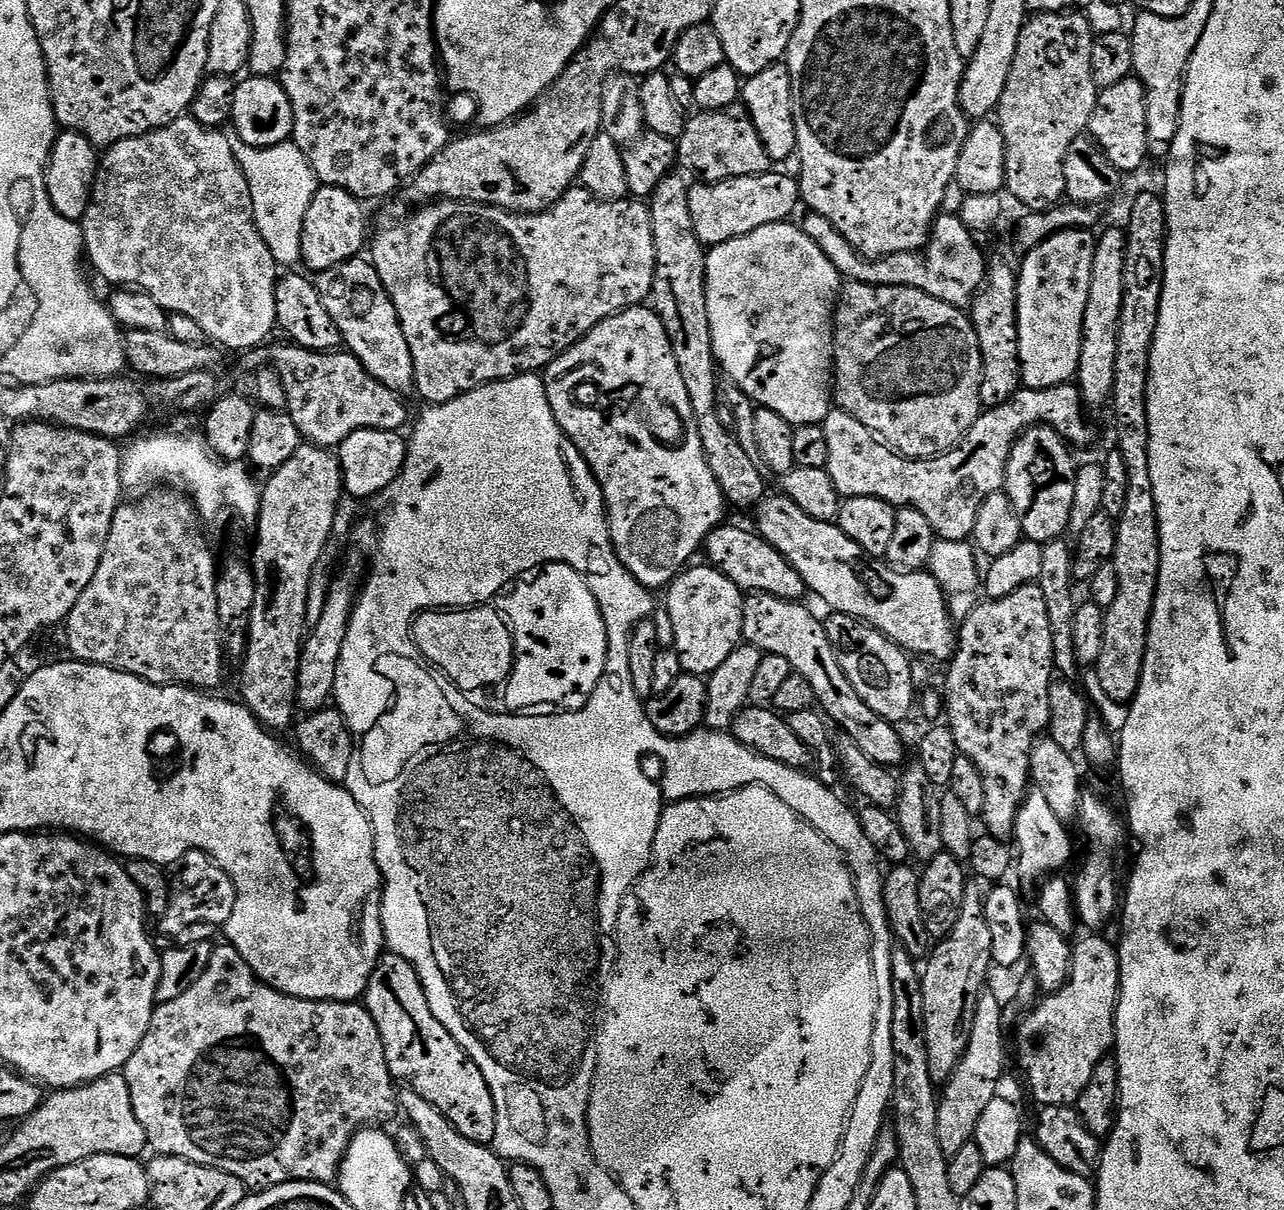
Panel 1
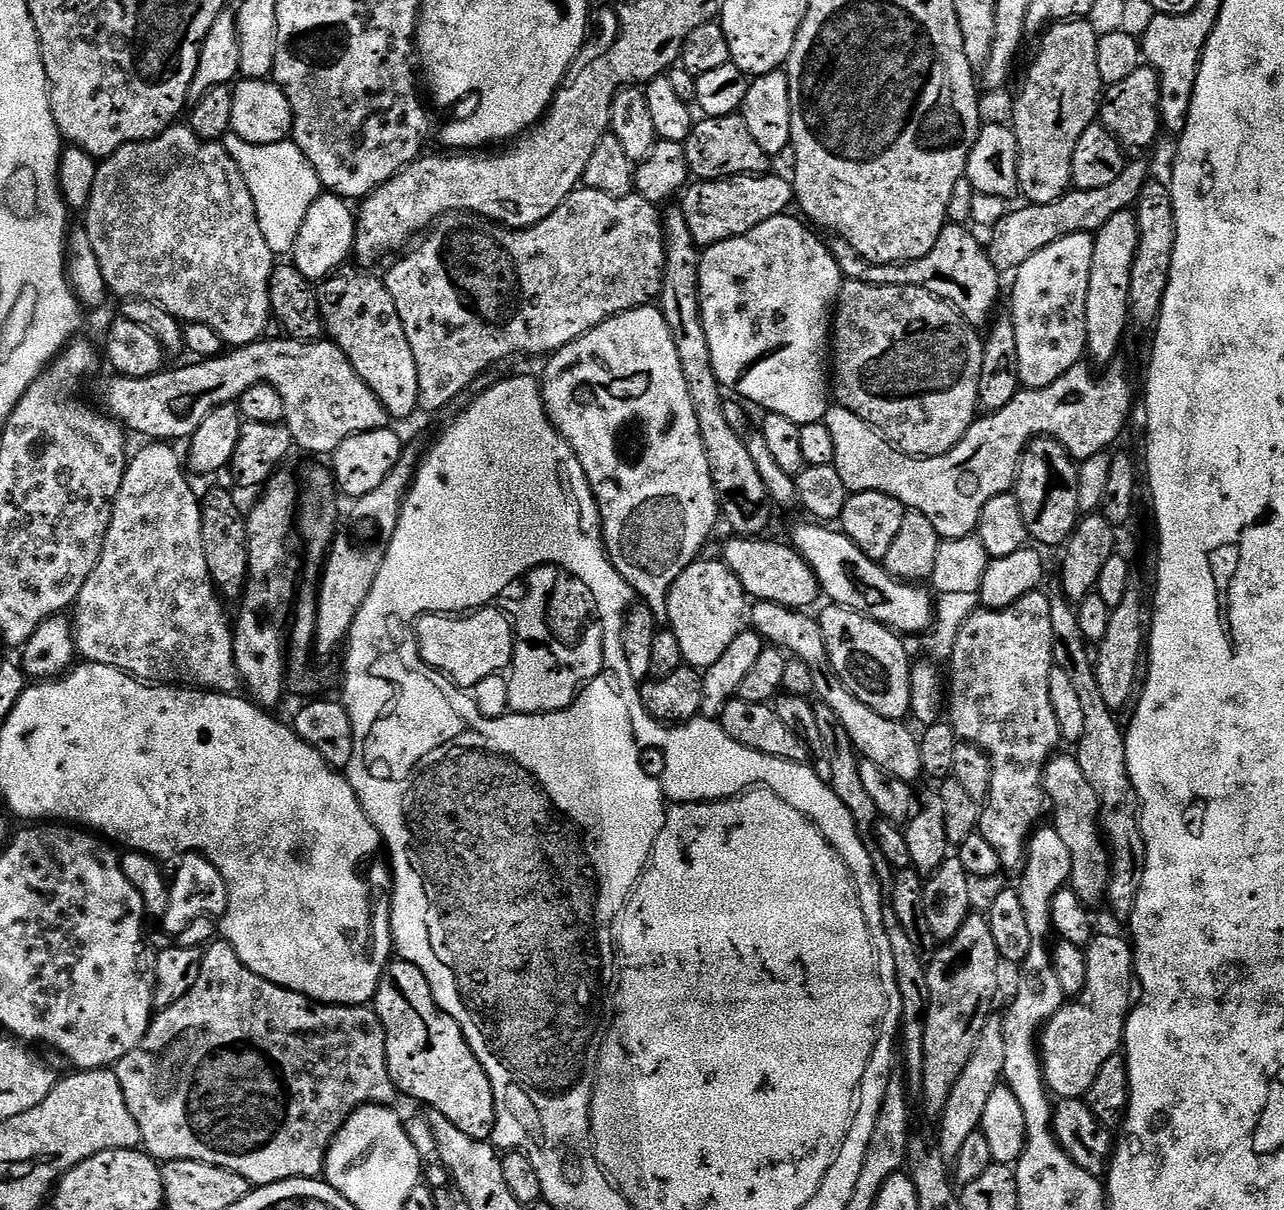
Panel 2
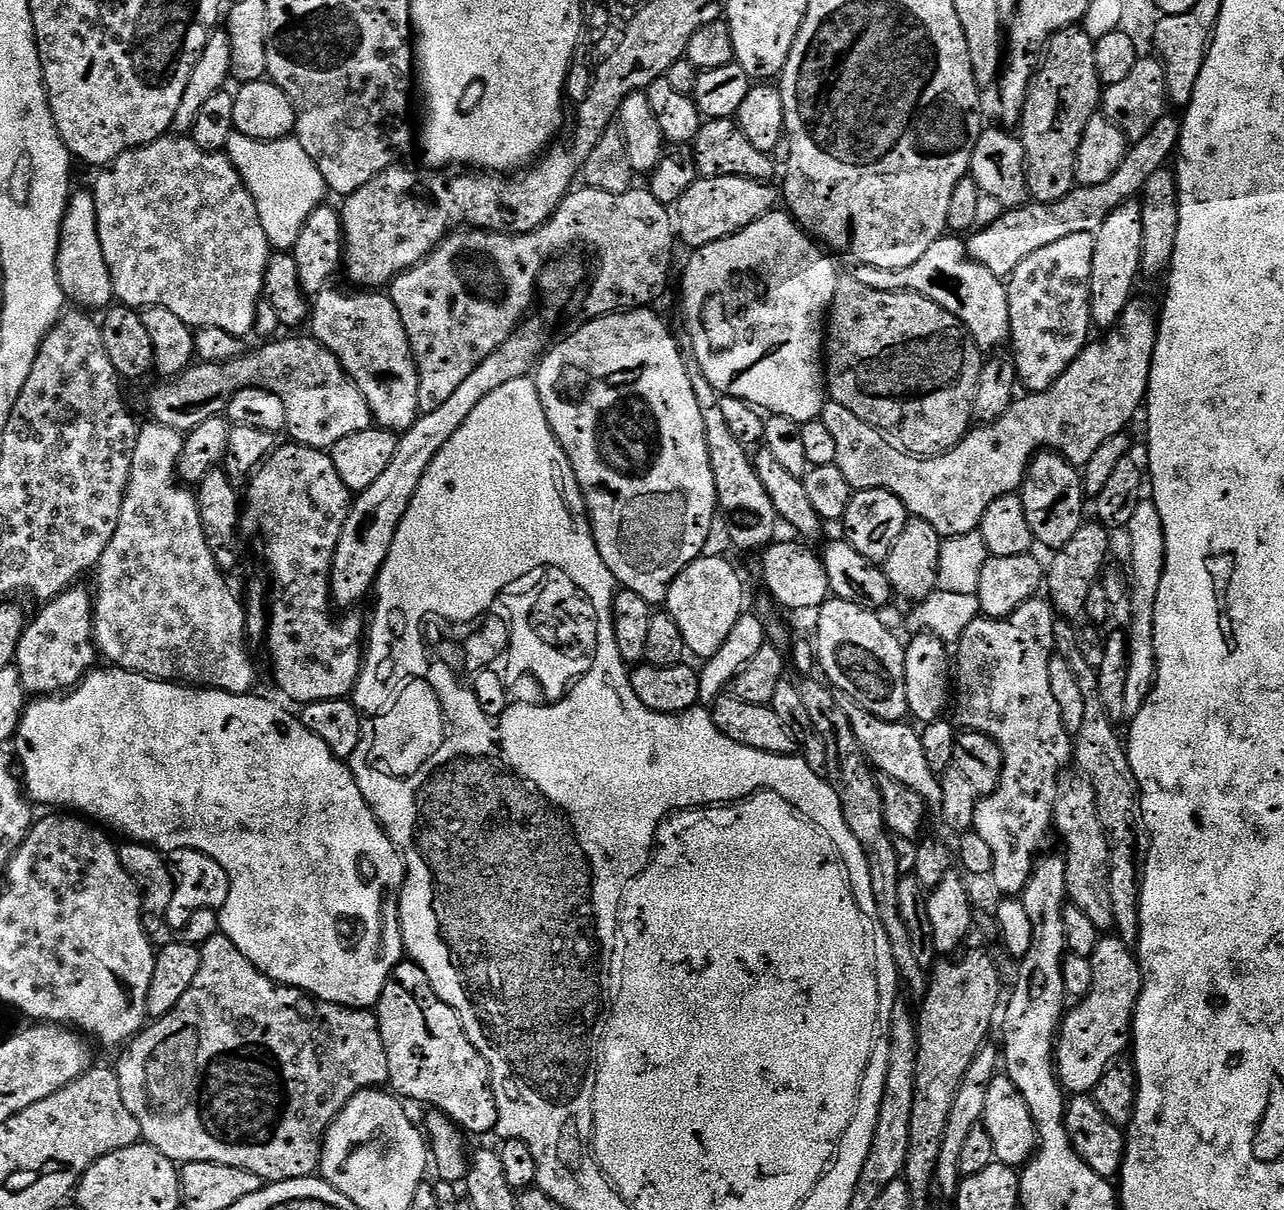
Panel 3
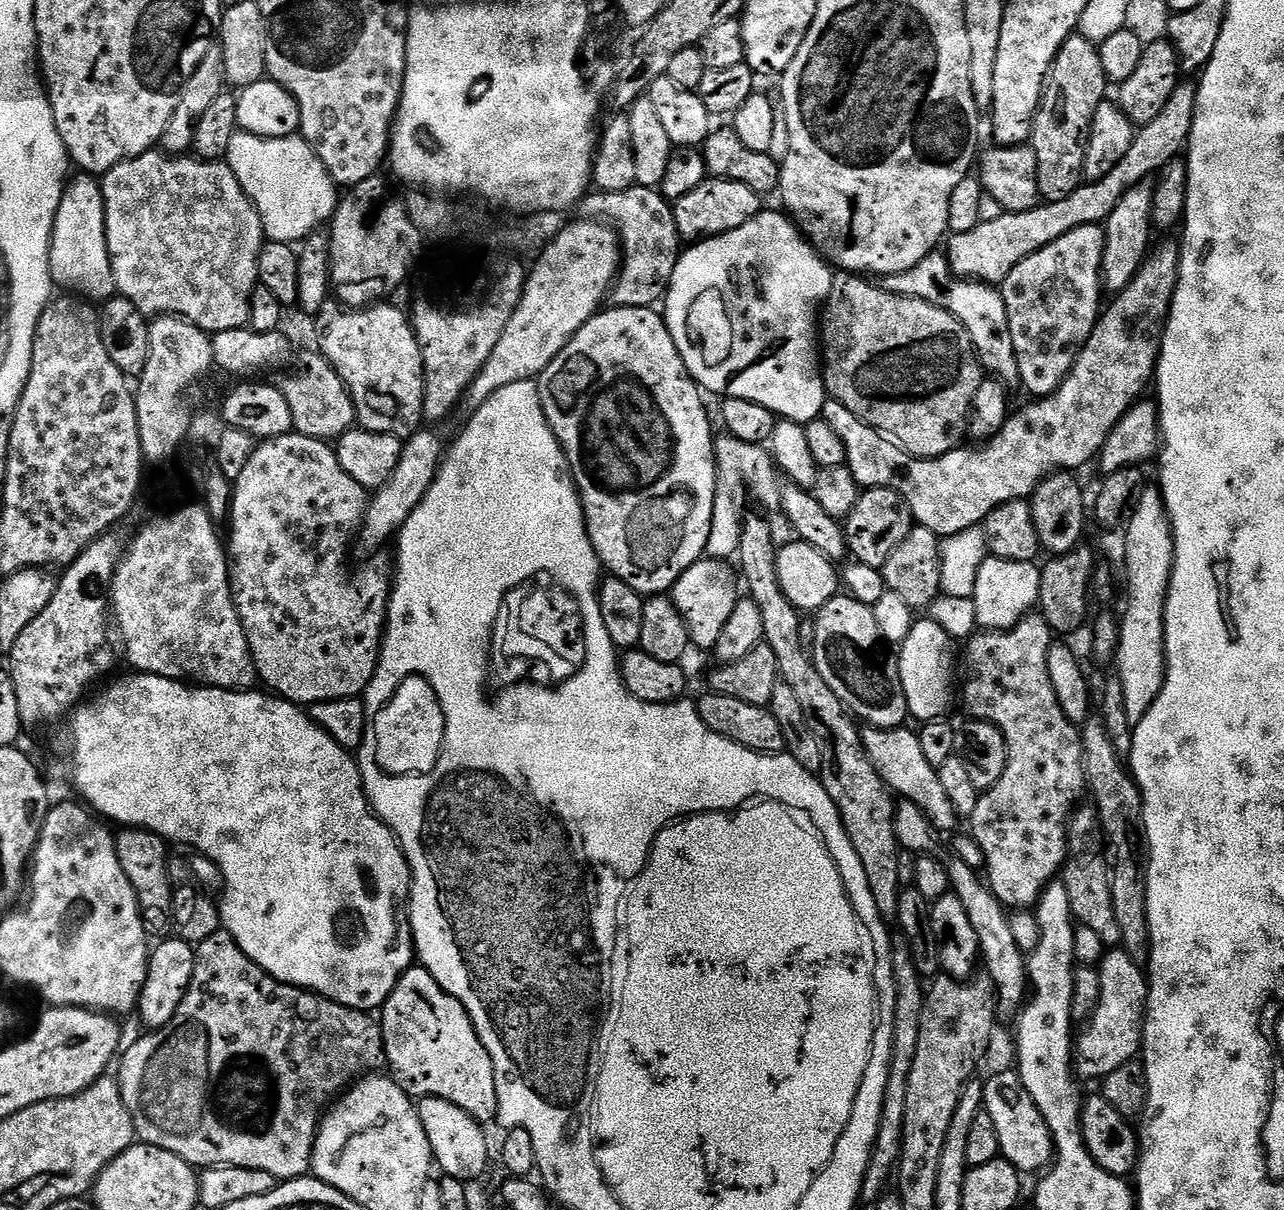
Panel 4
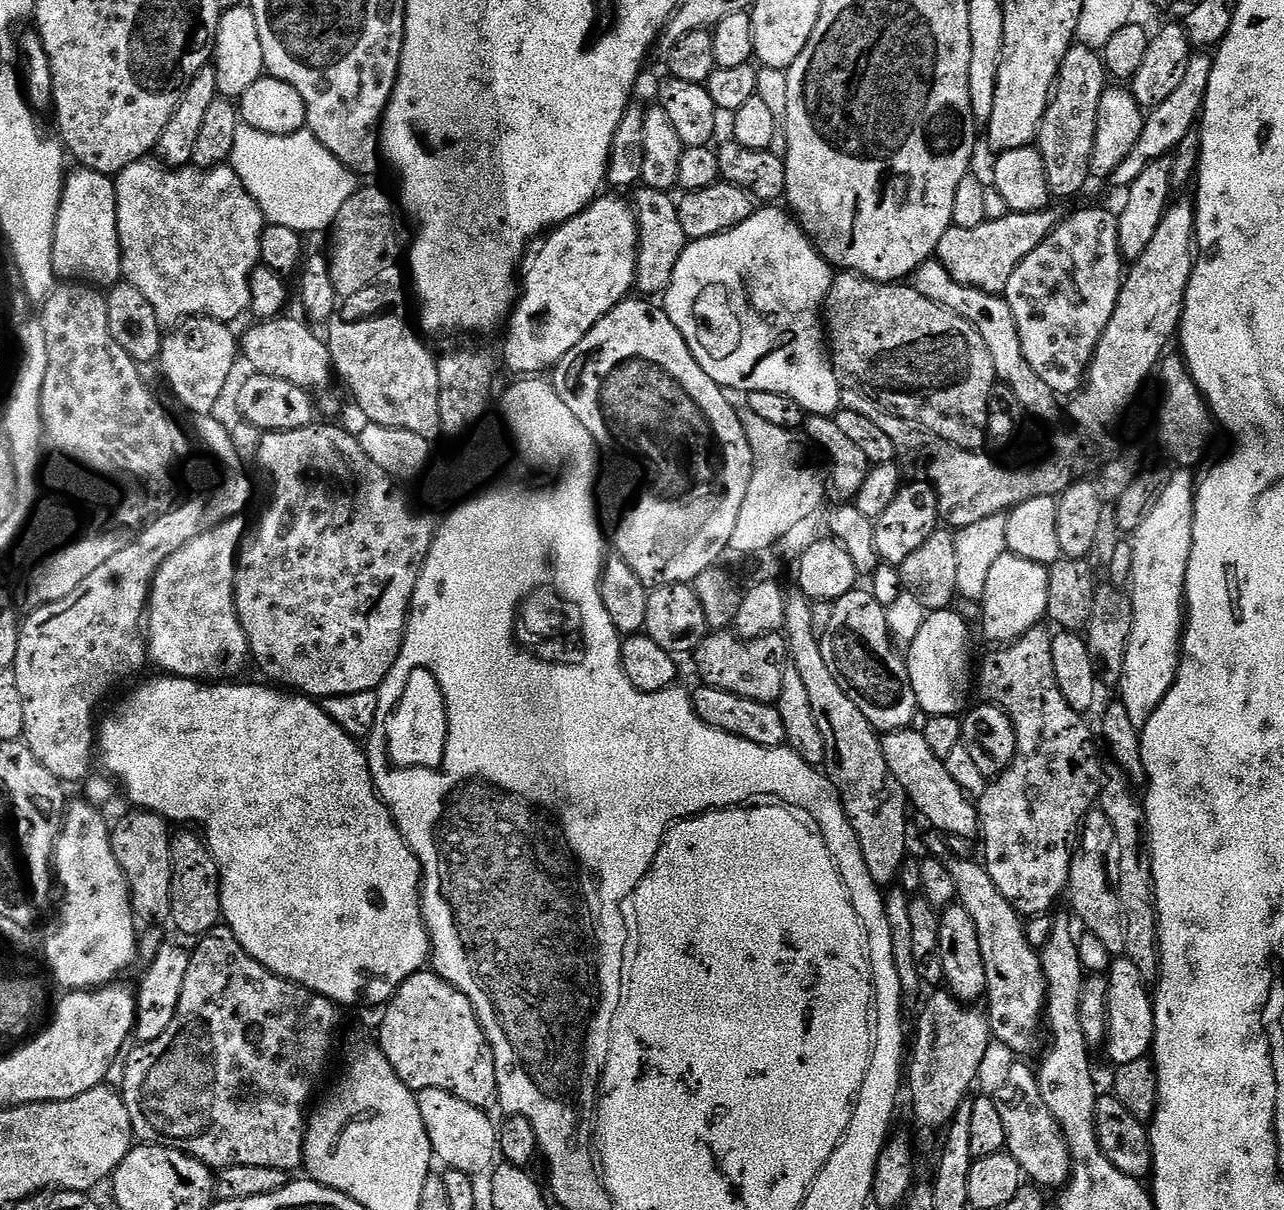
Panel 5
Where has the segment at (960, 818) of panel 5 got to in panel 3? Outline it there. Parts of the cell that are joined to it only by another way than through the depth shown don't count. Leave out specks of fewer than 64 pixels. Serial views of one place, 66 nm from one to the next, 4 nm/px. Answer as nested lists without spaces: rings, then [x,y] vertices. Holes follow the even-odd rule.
[[[847,698],[841,699],[840,705],[854,730],[854,738],[858,738],[860,748],[868,757],[869,765],[879,775],[894,778],[902,782],[902,786],[910,786],[910,790],[914,790],[914,794],[921,796],[929,806],[942,804],[941,777],[932,769],[930,762],[926,762],[926,750],[922,750],[922,738],[917,729],[912,729],[908,722],[878,718]]]

